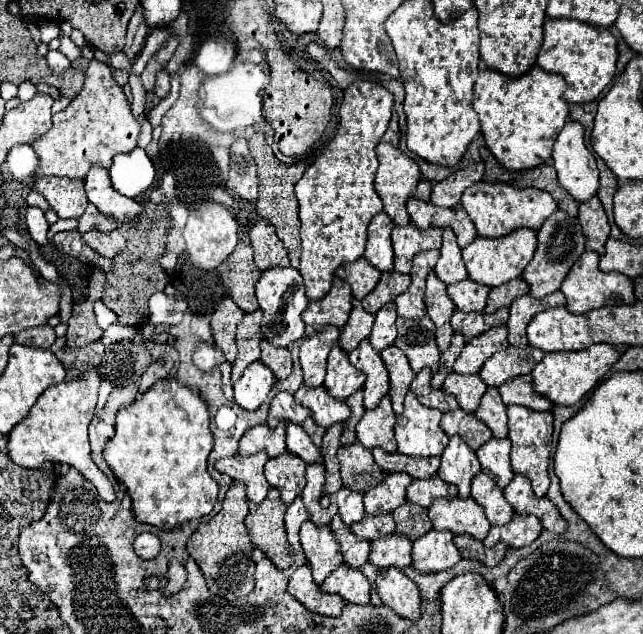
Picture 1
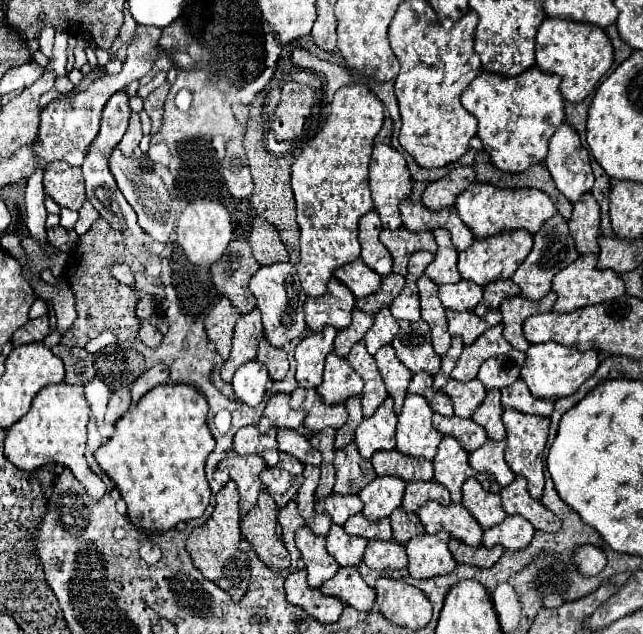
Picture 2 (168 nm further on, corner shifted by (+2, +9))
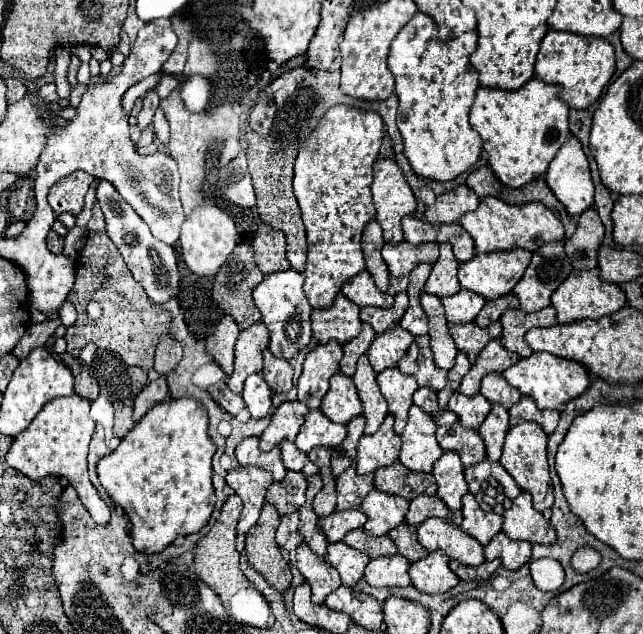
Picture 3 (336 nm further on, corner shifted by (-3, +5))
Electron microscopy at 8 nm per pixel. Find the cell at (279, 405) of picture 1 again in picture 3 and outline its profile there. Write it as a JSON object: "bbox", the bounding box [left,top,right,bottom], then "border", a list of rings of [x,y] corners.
{"bbox":[261,402,309,450],"border":[[[283,402],[271,416],[267,430],[261,434],[261,450],[271,450],[281,440],[295,440],[309,408],[301,402]]]}

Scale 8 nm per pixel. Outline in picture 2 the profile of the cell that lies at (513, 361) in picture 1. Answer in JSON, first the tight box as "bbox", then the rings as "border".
{"bbox":[478,348,526,390],"border":[[[514,348],[510,350],[510,354],[490,358],[480,366],[478,380],[484,384],[486,390],[492,390],[492,388],[502,390],[520,378],[520,368],[524,358],[526,354]]]}

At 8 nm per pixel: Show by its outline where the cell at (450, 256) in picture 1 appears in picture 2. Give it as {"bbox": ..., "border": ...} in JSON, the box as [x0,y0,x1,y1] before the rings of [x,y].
{"bbox":[424,228,460,286],"border":[[[436,228],[432,234],[438,244],[438,252],[436,252],[434,262],[426,268],[424,274],[438,286],[460,282],[460,274],[456,270],[458,252],[454,250],[454,246],[450,242],[450,234],[446,234],[446,230],[442,230],[442,228]]]}

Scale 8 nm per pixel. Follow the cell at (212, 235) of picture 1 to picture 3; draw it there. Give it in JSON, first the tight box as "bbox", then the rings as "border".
{"bbox":[179,204,237,276],"border":[[[213,204],[199,206],[183,222],[179,246],[181,246],[181,256],[191,272],[195,272],[199,276],[213,276],[213,274],[217,274],[217,270],[225,264],[227,256],[237,246],[235,222],[229,214],[225,214],[221,208],[217,208]]]}

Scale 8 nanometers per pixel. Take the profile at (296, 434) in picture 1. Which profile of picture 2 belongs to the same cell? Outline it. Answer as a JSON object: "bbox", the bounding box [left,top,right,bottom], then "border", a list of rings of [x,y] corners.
{"bbox":[278,430,322,466],"border":[[[278,430],[278,450],[280,452],[286,452],[286,454],[292,454],[294,458],[298,458],[302,464],[314,464],[314,466],[320,466],[322,462],[322,456],[318,454],[318,450],[314,450],[310,446],[310,442],[300,436],[298,432],[294,430]]]}

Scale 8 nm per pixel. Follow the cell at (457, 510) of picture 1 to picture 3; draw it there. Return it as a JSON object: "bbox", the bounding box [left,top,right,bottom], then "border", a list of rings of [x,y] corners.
{"bbox":[419,518,485,566],"border":[[[429,518],[419,526],[419,542],[427,550],[443,550],[449,558],[459,560],[467,566],[479,566],[485,560],[483,546],[471,538],[465,530],[449,524],[443,518]]]}

